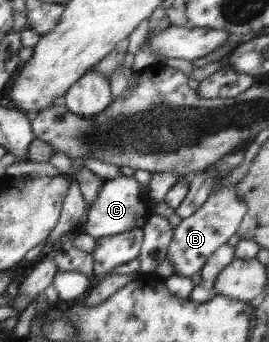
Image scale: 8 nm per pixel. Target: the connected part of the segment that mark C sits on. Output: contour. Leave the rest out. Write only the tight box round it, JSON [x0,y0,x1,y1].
[85,174,148,239]

